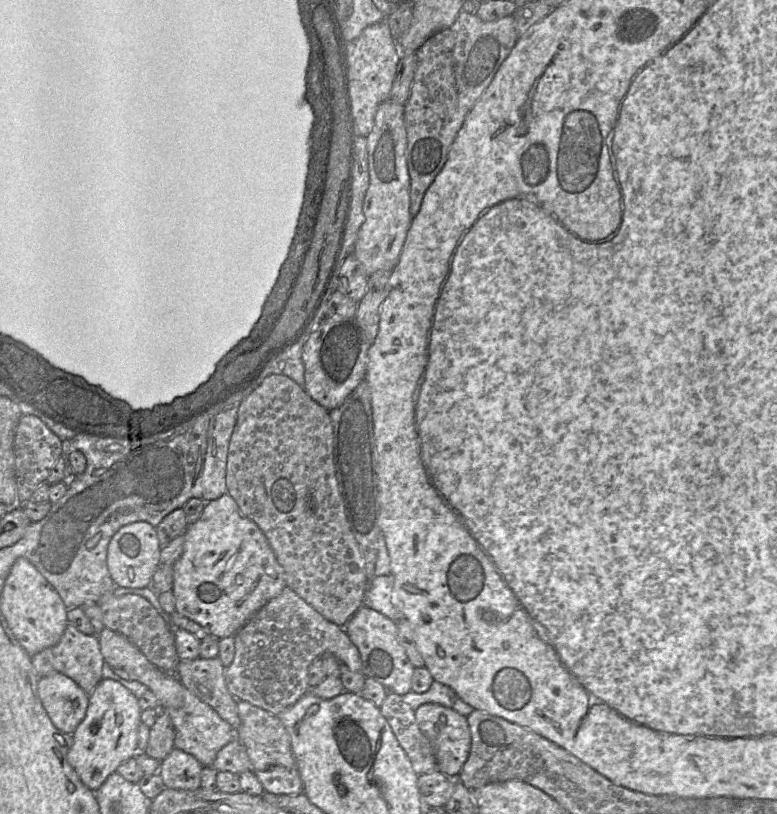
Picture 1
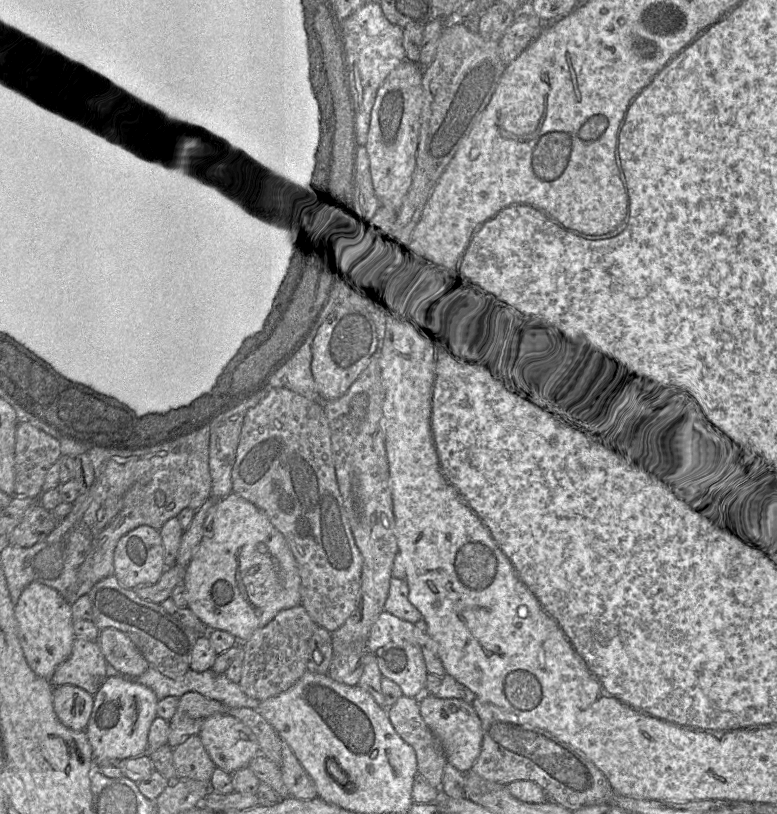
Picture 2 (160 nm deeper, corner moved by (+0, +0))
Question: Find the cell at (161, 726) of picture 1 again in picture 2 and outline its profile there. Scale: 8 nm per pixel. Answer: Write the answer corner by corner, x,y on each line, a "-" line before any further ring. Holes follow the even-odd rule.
190,691
179,698
173,718
169,721
168,743
175,748
188,737
198,734
205,720
216,714
228,714
228,708
218,700

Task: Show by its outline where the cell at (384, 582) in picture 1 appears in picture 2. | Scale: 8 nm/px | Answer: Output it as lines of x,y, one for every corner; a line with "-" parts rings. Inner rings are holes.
392,577
384,611
415,624
423,620
423,616
420,611
411,604
408,599
408,594
409,588
407,582
404,579

